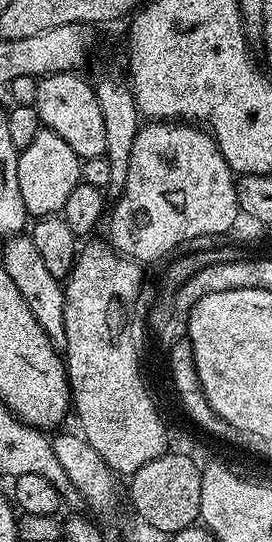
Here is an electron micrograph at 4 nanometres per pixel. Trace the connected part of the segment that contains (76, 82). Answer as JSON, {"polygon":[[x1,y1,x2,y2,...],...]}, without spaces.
{"polygon":[[80,72,44,74,39,79,40,87,38,88,35,108,40,114,41,123,47,129,53,130,58,136,62,136,62,140,66,140,66,144,70,144,70,148,74,148,74,152,81,160,85,158,102,158,108,153,106,123,102,120,102,108,98,106,95,85,91,81,88,83,82,75,83,73]]}

